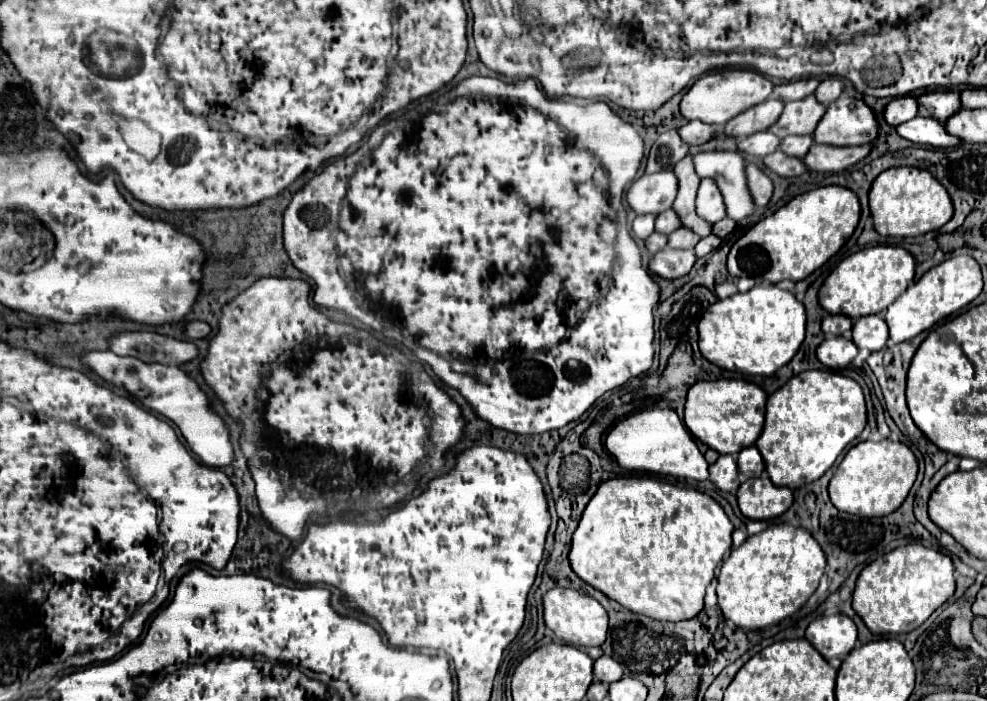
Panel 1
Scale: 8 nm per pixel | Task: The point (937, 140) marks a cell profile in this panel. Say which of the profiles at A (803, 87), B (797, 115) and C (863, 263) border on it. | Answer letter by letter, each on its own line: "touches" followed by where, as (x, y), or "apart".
A: apart
B: apart
C: apart

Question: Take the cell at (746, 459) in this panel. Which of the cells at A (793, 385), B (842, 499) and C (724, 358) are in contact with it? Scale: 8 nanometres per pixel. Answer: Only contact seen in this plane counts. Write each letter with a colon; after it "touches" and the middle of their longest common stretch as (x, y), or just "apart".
A: touches (761, 456)
B: apart
C: apart

